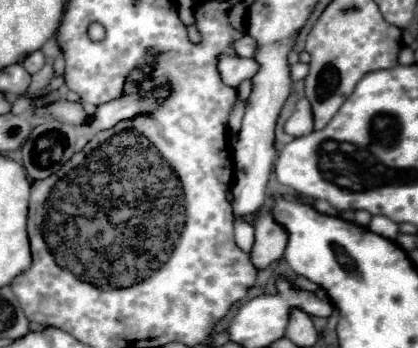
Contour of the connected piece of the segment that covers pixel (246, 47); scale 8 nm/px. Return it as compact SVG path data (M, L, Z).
M247 34L247 36L243 36L241 40L235 42L235 50L237 50L237 54L243 56L243 58L253 58L255 52L257 52L257 42L255 42L255 38L251 38L251 36Z

